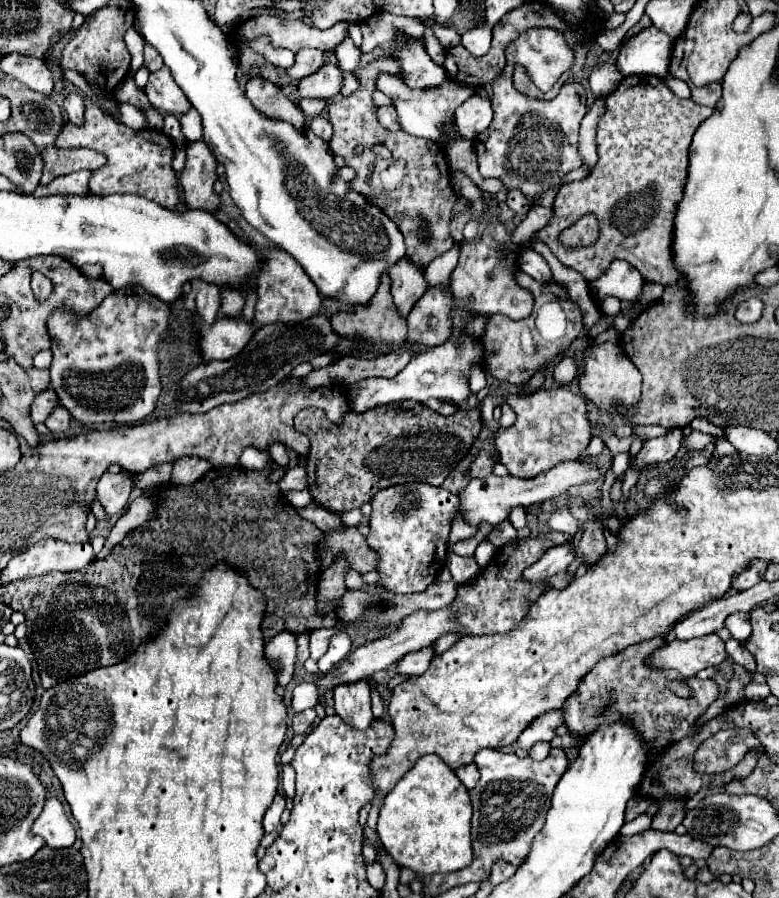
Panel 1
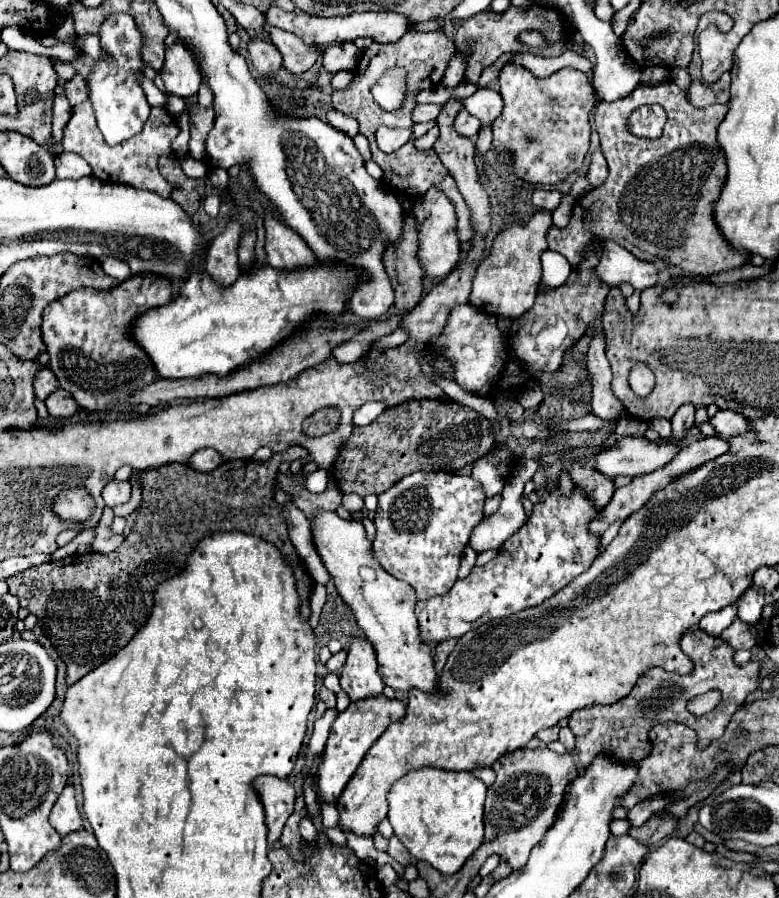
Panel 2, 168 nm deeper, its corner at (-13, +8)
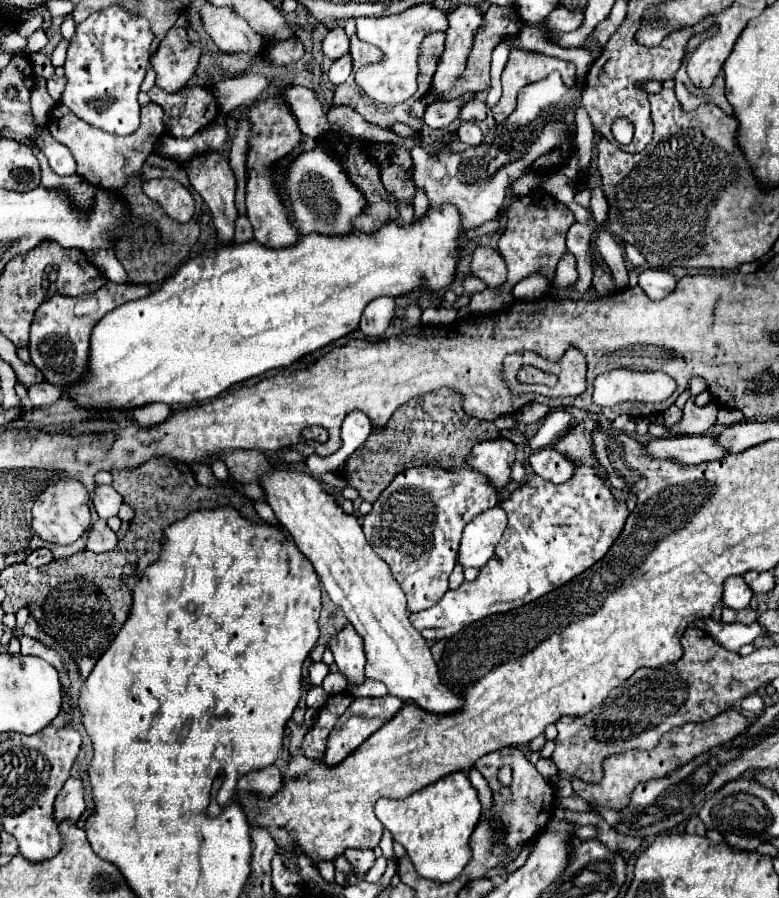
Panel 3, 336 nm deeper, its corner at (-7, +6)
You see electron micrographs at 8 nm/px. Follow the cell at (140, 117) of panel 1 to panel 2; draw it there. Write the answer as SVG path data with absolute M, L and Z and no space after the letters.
M114 13L100 25L98 31L100 47L108 55L104 61L96 61L86 83L88 83L88 101L92 103L98 127L104 135L104 139L110 145L118 145L136 133L142 131L144 123L150 117L150 105L146 101L146 95L140 87L140 77L144 71L142 61L142 31L138 29L132 15L126 13Z

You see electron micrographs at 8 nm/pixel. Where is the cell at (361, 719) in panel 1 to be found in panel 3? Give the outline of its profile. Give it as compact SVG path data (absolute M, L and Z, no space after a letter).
M346 625L330 641L330 651L334 653L338 671L346 677L348 685L360 685L366 681L364 675L364 643L352 625Z

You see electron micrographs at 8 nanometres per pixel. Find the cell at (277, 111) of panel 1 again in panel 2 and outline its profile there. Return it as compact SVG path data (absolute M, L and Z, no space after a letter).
M252 37L248 41L248 55L262 77L268 77L282 67L282 55L268 37Z

